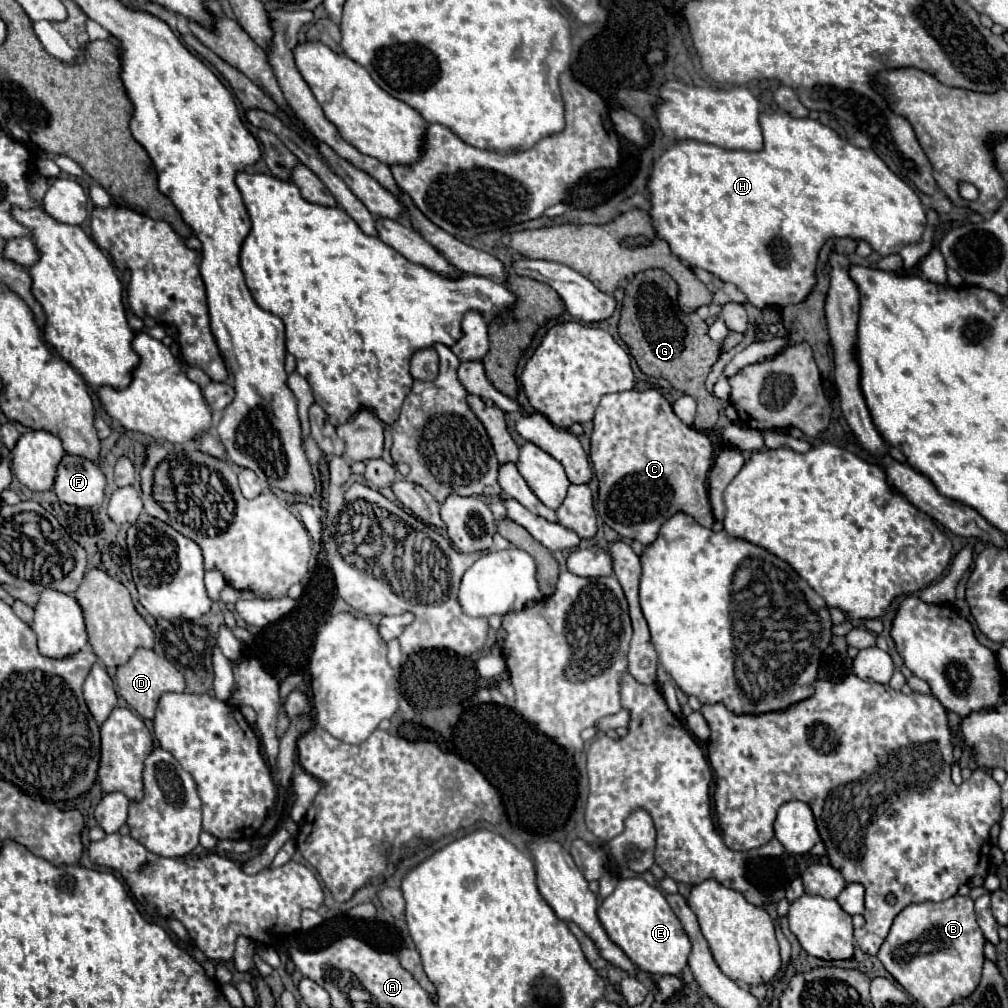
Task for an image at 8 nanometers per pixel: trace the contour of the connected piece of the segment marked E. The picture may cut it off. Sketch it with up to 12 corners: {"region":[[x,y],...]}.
{"region":[[620,879],[598,907],[640,971],[680,975],[690,939],[662,891]]}

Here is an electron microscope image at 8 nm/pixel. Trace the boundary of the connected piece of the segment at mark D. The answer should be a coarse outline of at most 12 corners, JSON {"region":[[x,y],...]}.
{"region":[[152,649],[116,671],[126,703],[152,719],[166,691],[184,691],[182,673]]}

